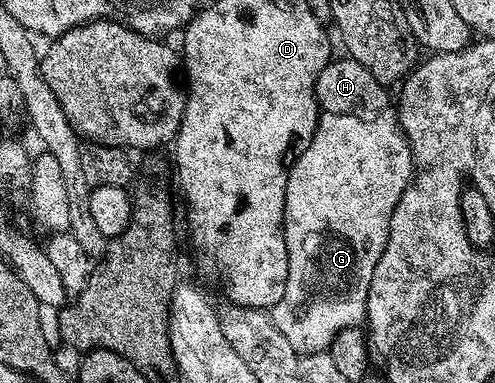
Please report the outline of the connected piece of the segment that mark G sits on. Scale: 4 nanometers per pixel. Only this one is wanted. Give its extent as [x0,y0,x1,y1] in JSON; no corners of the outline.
[269,113,415,354]

